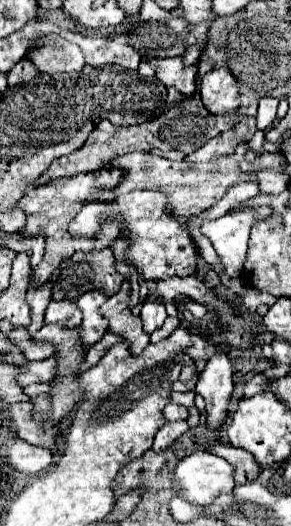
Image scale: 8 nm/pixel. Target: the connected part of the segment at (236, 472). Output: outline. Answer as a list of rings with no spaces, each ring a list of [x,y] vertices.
[[[213,443],[207,447],[207,451],[211,451],[213,455],[219,455],[219,457],[225,457],[233,465],[233,477],[235,477],[237,485],[253,481],[261,471],[261,467],[255,465],[251,453],[247,453],[243,449],[223,445],[223,443]]]

